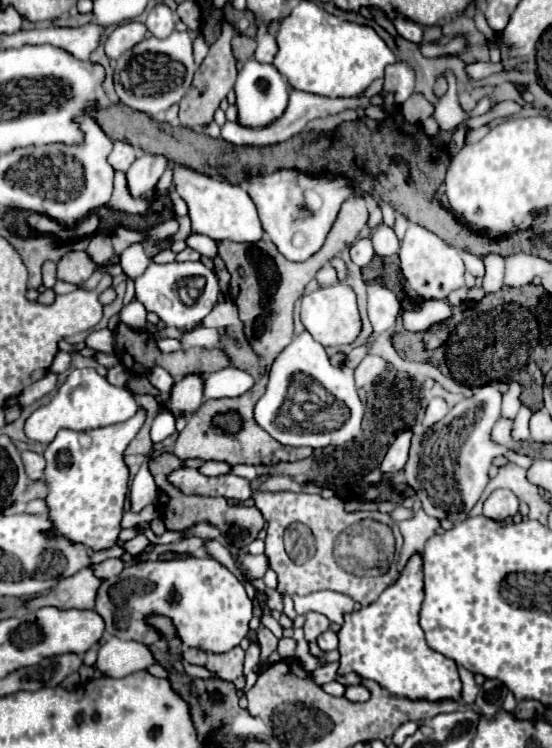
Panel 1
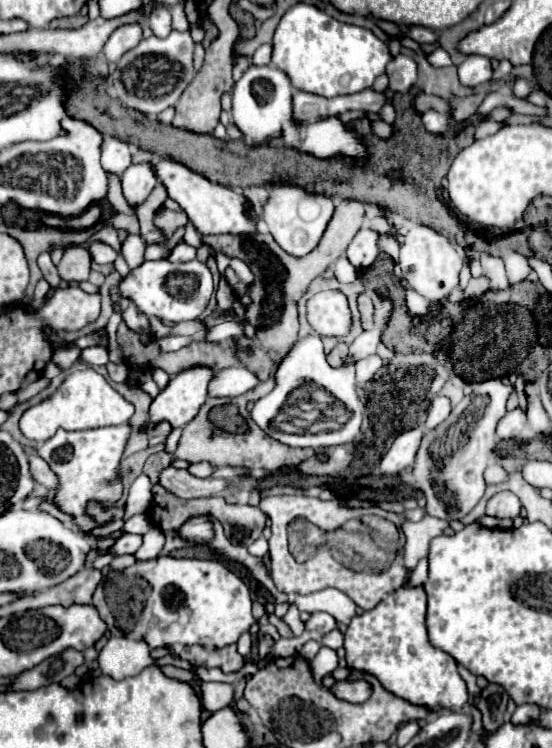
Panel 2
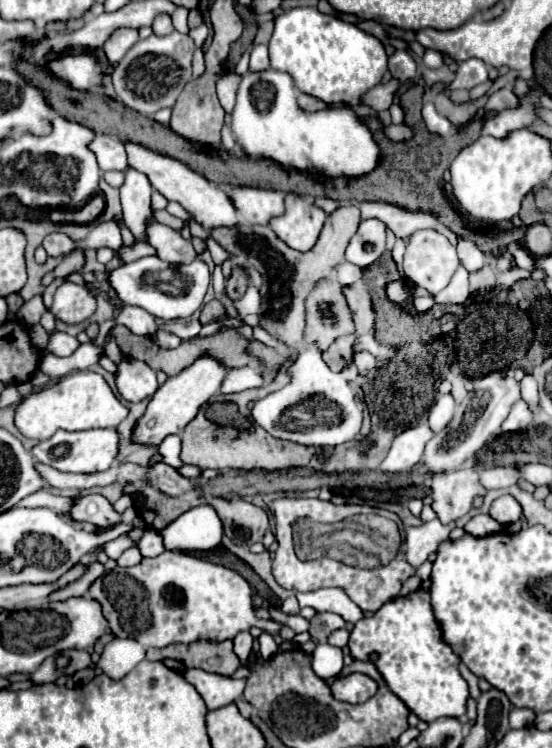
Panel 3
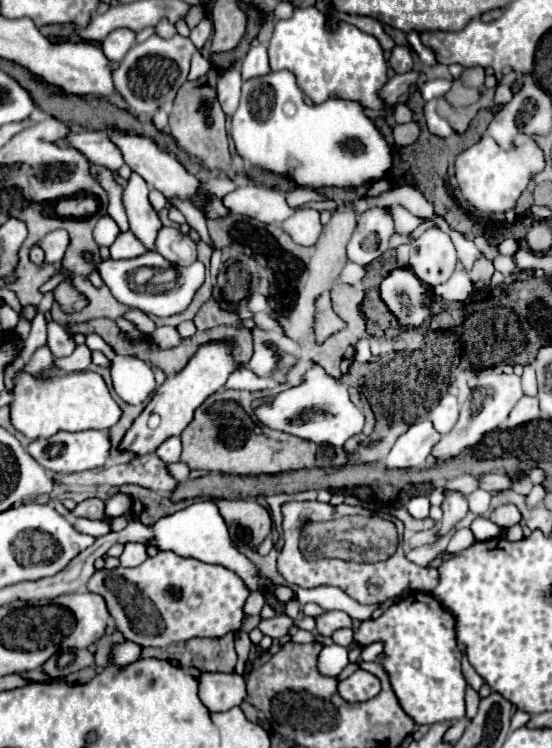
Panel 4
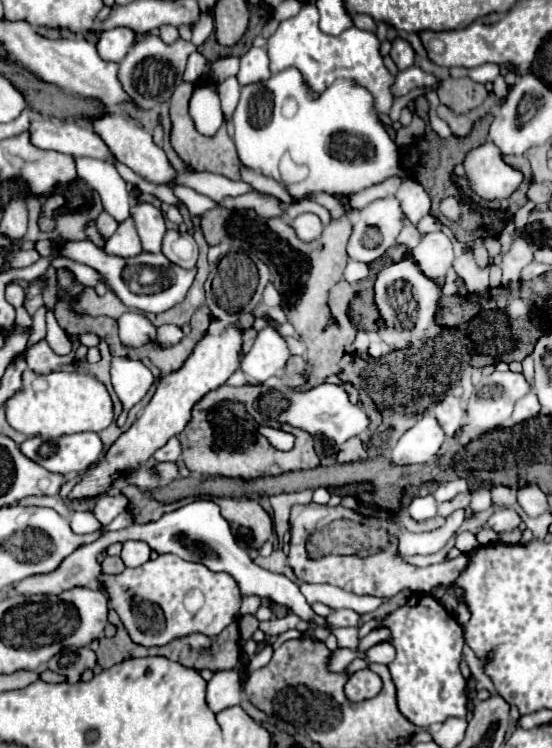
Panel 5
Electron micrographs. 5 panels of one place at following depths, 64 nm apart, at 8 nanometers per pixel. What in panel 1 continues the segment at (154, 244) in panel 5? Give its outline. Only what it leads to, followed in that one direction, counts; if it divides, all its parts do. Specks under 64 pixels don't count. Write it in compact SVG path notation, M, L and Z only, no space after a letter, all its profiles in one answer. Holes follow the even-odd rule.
M142 152L142 154L136 158L136 162L132 164L132 168L126 172L130 194L132 194L134 198L144 196L144 192L148 192L152 186L156 186L156 182L158 182L160 176L164 174L166 166L168 166L166 156Z

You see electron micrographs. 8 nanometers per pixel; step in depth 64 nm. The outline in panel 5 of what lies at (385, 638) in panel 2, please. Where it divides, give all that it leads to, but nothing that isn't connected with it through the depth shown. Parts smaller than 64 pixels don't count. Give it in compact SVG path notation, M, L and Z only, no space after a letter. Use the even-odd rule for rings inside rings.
M412 594L404 606L388 614L382 622L384 628L390 632L390 644L396 648L396 658L388 664L392 680L396 684L398 692L398 708L400 712L416 726L428 728L432 724L444 722L448 718L464 718L466 716L466 680L460 672L460 656L462 656L462 646L464 646L464 636L462 636L462 626L456 622L454 614L448 612L438 598L430 594Z

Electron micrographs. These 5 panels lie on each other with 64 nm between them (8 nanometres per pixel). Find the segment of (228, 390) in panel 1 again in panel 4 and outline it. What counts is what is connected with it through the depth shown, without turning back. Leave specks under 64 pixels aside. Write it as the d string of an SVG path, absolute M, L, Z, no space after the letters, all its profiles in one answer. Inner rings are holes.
M238 366L230 374L230 378L228 378L224 388L226 390L264 390L264 388L272 388L272 386L274 386L272 378L258 376L248 366Z

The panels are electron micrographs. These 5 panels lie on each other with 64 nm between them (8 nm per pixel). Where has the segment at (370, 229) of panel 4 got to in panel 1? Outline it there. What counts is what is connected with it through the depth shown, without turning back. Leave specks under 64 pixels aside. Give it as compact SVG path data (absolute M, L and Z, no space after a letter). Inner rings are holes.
M360 238L358 242L354 242L350 248L350 258L354 264L366 266L374 258L374 248L372 248L370 238Z

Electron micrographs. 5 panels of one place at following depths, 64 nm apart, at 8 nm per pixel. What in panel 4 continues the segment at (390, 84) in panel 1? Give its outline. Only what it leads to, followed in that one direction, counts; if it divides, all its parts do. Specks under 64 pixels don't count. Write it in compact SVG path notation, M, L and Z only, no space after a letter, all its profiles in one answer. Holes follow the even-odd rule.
M396 46L392 50L392 56L390 56L390 66L396 74L404 74L404 72L410 72L412 70L412 52L410 48L406 46Z

